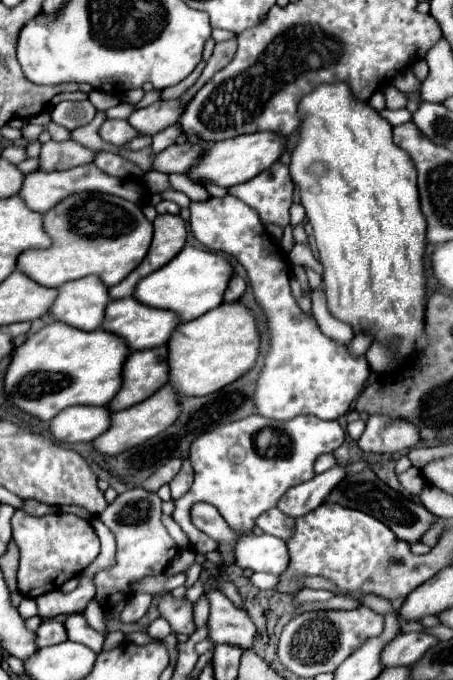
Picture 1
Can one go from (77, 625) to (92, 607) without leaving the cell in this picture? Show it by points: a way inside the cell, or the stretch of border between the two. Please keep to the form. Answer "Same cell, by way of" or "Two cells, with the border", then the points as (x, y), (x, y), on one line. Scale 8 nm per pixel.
Two cells, with the border (83, 613), (85, 615), (85, 618), (87, 619), (87, 622), (97, 632), (100, 632), (101, 634), (104, 634), (106, 636)

